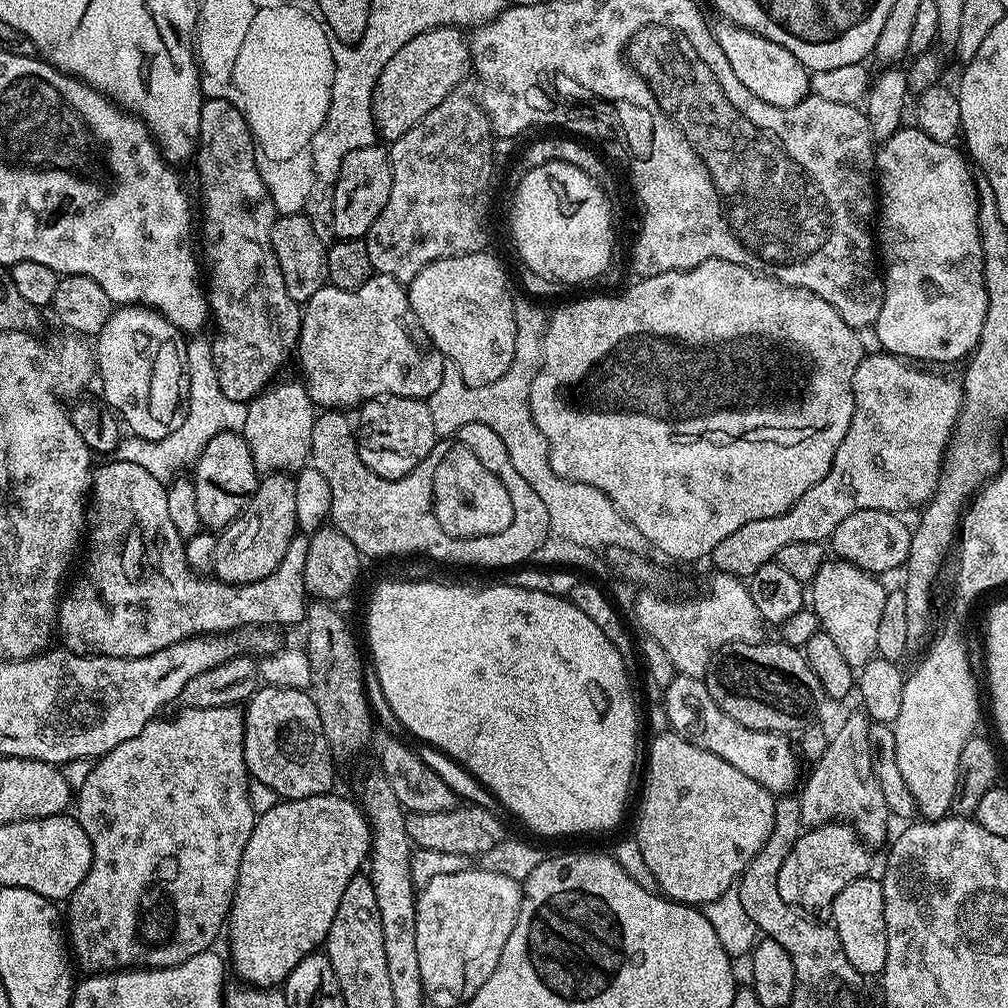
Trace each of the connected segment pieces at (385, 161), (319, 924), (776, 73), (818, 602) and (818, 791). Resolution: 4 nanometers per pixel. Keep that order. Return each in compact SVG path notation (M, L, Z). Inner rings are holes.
M379 143L365 148L350 150L340 163L340 173L336 175L330 188L332 213L334 214L333 237L339 240L358 240L367 237L370 226L382 214L386 198L390 198L392 185L392 162L387 151L380 149Z
M325 794L323 796L311 796L301 800L281 799L266 814L257 816L256 825L250 834L250 842L246 842L246 850L242 850L242 866L238 870L236 879L236 892L232 896L232 908L228 912L226 921L226 940L228 936L228 948L232 951L230 964L236 967L236 972L241 981L258 988L274 988L283 985L288 979L290 970L302 962L302 958L313 955L316 948L325 943L330 930L330 922L334 922L334 914L338 914L338 902L342 902L342 890L350 886L352 877L361 871L362 865L369 859L372 851L372 830L368 827L368 817L364 815L359 803L355 799L347 800L337 794Z
M720 22L720 25L715 25L714 31L716 41L722 46L722 52L726 54L726 62L730 62L734 74L738 74L742 86L746 86L746 90L750 90L750 94L762 98L762 102L770 102L770 106L782 106L783 108L794 106L810 95L809 69L804 68L802 62L798 62L798 58L794 58L794 54L790 54L790 50L786 50L786 46L778 46L778 42L770 42L770 38L762 38L762 34L754 34L737 24Z
M839 558L829 559L820 569L818 574L810 582L810 607L812 612L820 620L820 627L826 634L830 634L831 640L837 644L842 658L846 658L848 665L858 670L866 666L878 655L878 625L882 619L882 610L886 606L886 598L889 589L879 584L877 577L871 572L863 572L858 566Z
M855 711L845 718L844 725L836 733L833 731L829 735L826 750L815 757L813 764L816 765L804 789L803 784L799 789L800 823L805 829L810 829L819 824L843 822L849 824L865 844L875 846L889 839L890 813L872 769L872 747L868 737L870 721L863 711Z

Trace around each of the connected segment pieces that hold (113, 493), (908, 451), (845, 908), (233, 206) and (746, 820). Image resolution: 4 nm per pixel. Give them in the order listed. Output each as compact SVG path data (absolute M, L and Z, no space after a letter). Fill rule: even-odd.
M115 458L109 459L109 464L104 464L95 469L92 473L92 487L90 489L90 519L86 524L86 548L88 544L88 557L84 560L84 569L80 577L72 584L72 589L63 593L56 613L55 631L65 649L79 656L113 656L114 658L126 658L132 660L135 656L149 656L166 646L174 646L183 640L189 640L191 636L214 636L217 634L235 634L241 630L251 627L263 628L265 630L288 628L291 624L303 625L306 615L306 593L304 591L304 571L306 570L306 550L308 549L307 539L297 534L292 537L290 546L286 546L286 555L282 562L278 562L278 570L274 574L266 574L258 582L249 584L224 584L215 578L205 578L197 574L186 562L184 553L184 540L174 530L174 521L170 519L170 513L166 506L166 494L168 489L165 481L154 478L148 470L142 470L142 466L130 462L118 461Z
M865 355L864 359L858 362L858 370L854 370L854 378L852 379L854 414L850 422L850 430L846 430L846 438L842 438L842 446L838 446L838 454L834 454L834 462L830 466L826 478L822 478L822 482L810 486L810 490L806 490L806 494L802 494L802 498L798 498L798 502L794 502L794 506L790 506L790 510L786 510L774 518L758 518L754 522L746 522L746 526L738 526L738 530L734 530L734 534L728 535L727 538L722 538L722 542L718 542L718 546L714 546L710 557L710 563L713 564L713 569L716 572L725 572L731 576L741 578L750 577L754 574L754 570L773 563L778 550L782 550L782 546L790 546L790 542L827 541L831 537L832 531L838 526L838 522L843 522L846 518L850 518L850 514L854 514L858 510L882 510L883 512L905 514L904 512L910 511L911 508L916 508L915 510L923 509L924 505L932 499L932 495L936 493L936 487L940 482L940 470L944 467L944 452L947 451L948 443L952 440L952 431L956 428L956 420L960 417L960 410L964 407L963 387L957 381L955 384L948 376L939 376L936 373L939 371L928 370L932 372L919 372L916 369L919 367L913 366L907 359L896 355L879 355Z
M871 875L858 878L834 898L830 909L831 923L838 938L842 942L842 950L846 950L846 958L850 958L850 966L858 970L861 976L879 977L886 966L886 906L884 905L884 886L879 879L872 880Z
M205 99L194 164L200 167L200 192L204 195L204 252L212 263L208 280L206 276L206 295L214 324L216 320L212 353L218 386L222 386L226 398L249 402L277 379L276 371L287 362L291 352L293 355L297 351L302 308L286 294L286 282L282 282L282 270L278 270L278 258L270 242L270 230L278 213L260 177L256 141L246 118L230 102Z
M664 730L661 736L656 736L652 740L652 745L648 748L648 777L644 780L644 801L640 804L640 821L636 824L634 837L641 847L642 856L646 860L646 866L654 876L657 889L669 900L676 901L677 904L690 904L693 906L703 906L714 902L722 894L726 894L728 888L733 887L739 881L741 874L746 870L746 866L762 850L766 838L770 838L770 830L774 826L774 814L776 813L777 797L765 790L754 778L746 778L742 770L730 766L730 762L722 762L718 754L710 754L710 750L694 746L686 742L678 733L671 730Z

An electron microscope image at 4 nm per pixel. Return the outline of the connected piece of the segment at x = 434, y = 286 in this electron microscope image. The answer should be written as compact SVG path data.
M491 251L475 252L451 256L430 262L406 286L408 301L430 342L444 355L447 363L453 364L460 372L462 382L468 388L487 388L498 378L510 370L514 362L516 349L516 323L512 306L514 295L508 289L508 276L500 265L496 256L491 256Z

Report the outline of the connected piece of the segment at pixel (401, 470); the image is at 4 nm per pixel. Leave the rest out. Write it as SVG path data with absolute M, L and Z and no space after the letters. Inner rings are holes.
M379 396L359 405L356 414L357 416L354 416L356 449L362 462L374 474L387 480L397 480L413 472L422 461L433 455L432 447L438 443L438 437L434 430L434 418L430 418L430 410L424 400L416 400L412 396Z

